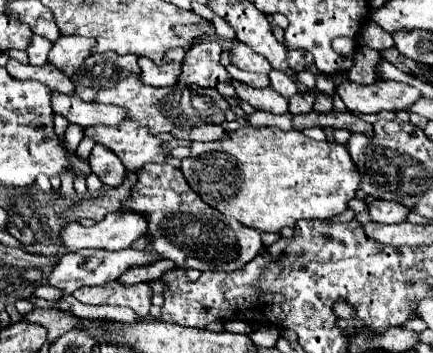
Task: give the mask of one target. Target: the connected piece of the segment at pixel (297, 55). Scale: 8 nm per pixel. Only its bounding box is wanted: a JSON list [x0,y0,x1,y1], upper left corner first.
[286,49,318,75]

